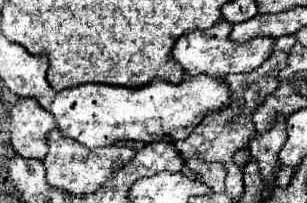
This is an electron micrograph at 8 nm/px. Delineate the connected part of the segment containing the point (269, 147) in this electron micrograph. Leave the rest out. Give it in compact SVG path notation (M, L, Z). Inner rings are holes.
M280 116L272 124L272 130L266 130L264 134L254 134L250 142L250 154L260 164L260 174L264 180L274 178L274 170L278 164L278 152L286 142L286 118Z

